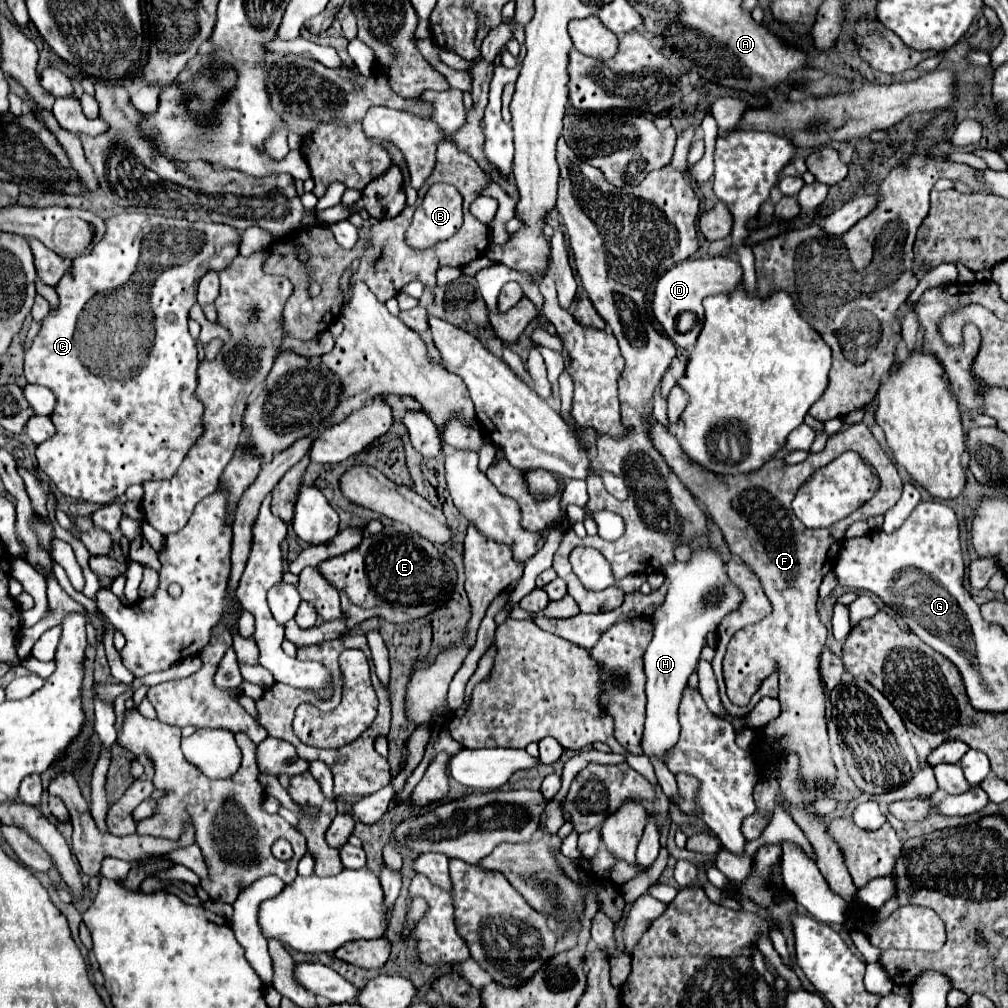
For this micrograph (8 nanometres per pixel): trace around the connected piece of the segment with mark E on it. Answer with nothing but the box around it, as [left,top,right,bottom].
[317,534,457,628]

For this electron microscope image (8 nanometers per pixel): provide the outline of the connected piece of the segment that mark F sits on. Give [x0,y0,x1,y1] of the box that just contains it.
[643,414,903,798]

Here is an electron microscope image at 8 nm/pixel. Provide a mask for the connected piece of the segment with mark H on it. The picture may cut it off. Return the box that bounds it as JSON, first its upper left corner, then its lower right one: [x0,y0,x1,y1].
[641,548,743,762]

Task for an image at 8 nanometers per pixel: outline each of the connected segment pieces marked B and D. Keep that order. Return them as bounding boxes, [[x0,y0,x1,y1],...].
[[405,184,463,250],[653,256,743,348]]

